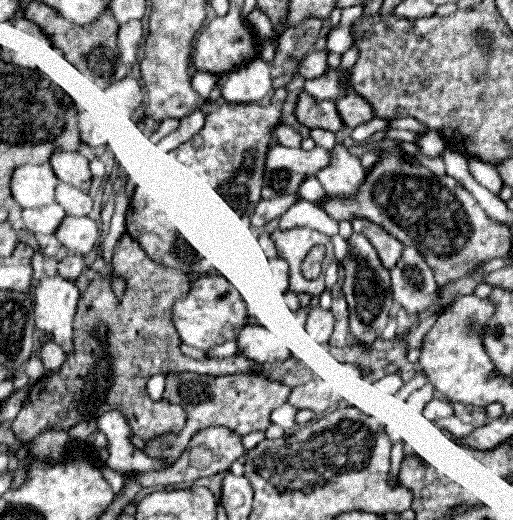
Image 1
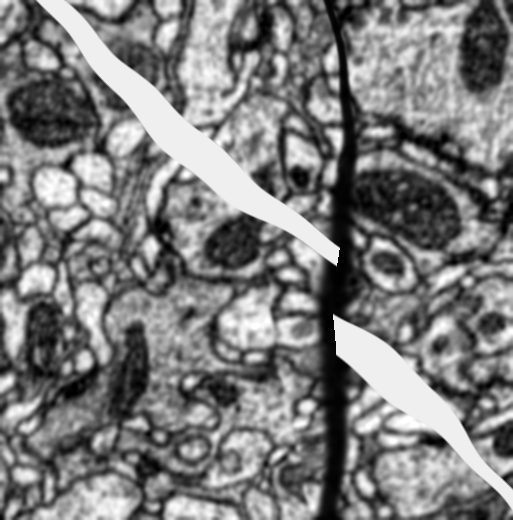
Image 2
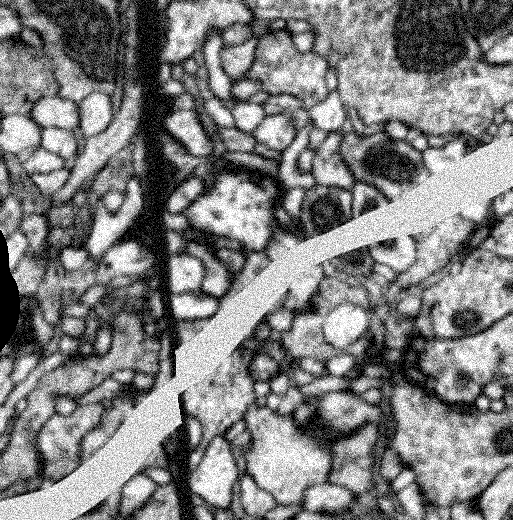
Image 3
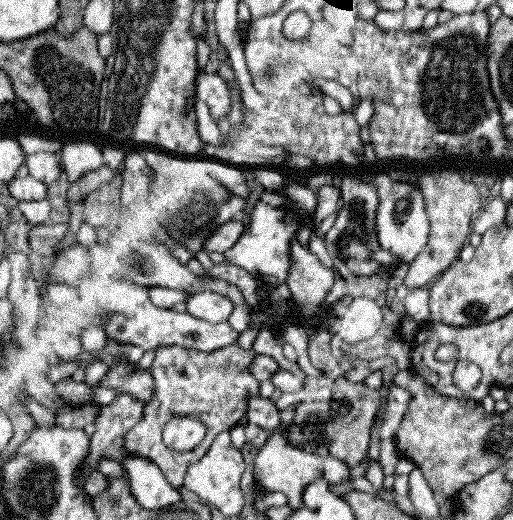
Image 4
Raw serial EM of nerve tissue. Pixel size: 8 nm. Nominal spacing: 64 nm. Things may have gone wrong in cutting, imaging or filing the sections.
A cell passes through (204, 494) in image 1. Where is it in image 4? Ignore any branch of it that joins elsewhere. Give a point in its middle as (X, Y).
(147, 487)

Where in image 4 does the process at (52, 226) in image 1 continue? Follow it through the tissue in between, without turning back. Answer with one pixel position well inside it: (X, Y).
(25, 188)

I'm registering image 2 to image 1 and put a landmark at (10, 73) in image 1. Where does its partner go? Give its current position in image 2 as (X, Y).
(38, 76)

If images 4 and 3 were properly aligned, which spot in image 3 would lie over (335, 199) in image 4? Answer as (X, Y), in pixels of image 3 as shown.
(307, 169)

